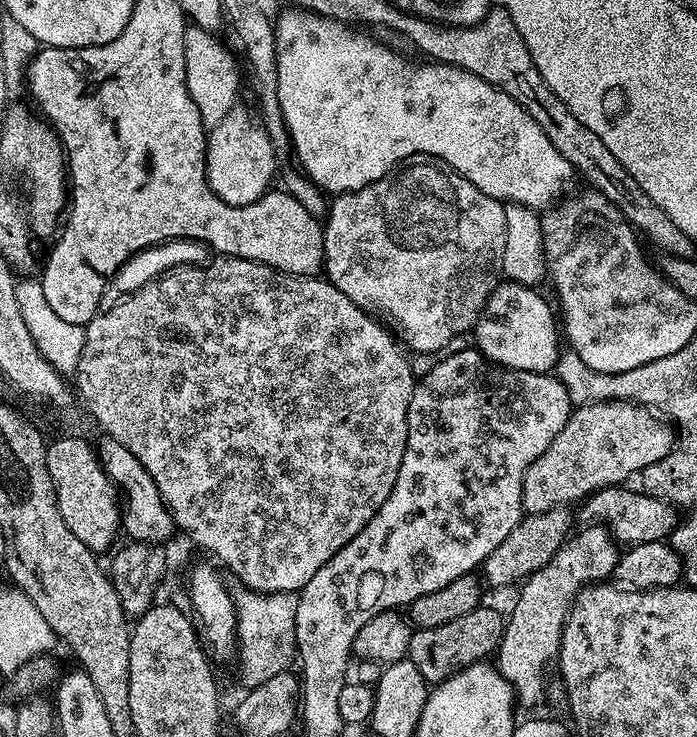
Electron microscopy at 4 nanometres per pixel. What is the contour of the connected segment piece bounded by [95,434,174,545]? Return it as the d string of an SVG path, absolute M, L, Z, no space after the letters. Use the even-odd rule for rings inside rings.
M101 435L100 444L95 445L96 457L100 459L100 465L105 474L110 478L110 482L116 487L117 493L122 497L120 505L120 528L128 535L129 541L137 544L159 544L163 545L164 540L168 540L174 533L174 525L170 510L162 502L158 494L158 486L150 474L146 474L146 468L122 442L118 442L114 437Z

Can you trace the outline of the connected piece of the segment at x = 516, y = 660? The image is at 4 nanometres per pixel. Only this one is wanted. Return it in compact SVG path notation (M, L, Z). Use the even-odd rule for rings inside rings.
M588 524L581 532L575 532L541 569L528 575L519 585L516 605L512 613L507 613L500 646L494 653L494 663L510 682L521 709L542 703L544 696L546 700L550 683L544 675L548 664L557 663L562 634L576 595L589 584L607 581L622 555L612 533L603 524Z

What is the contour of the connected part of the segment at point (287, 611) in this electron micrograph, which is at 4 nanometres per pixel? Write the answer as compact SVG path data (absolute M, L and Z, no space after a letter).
M241 587L235 593L236 601L236 638L238 641L238 657L240 656L240 672L244 675L248 688L257 688L262 682L274 678L274 674L285 671L288 663L293 663L296 651L296 635L294 634L294 614L298 610L298 595L294 592L253 592L251 588Z

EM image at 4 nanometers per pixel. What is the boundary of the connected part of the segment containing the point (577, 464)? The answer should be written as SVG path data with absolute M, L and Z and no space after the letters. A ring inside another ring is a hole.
M626 400L588 401L575 407L566 426L554 441L527 467L523 475L523 506L528 514L542 513L557 507L587 499L598 489L625 483L632 474L641 473L646 466L661 461L674 447L674 432L661 418L645 405Z

